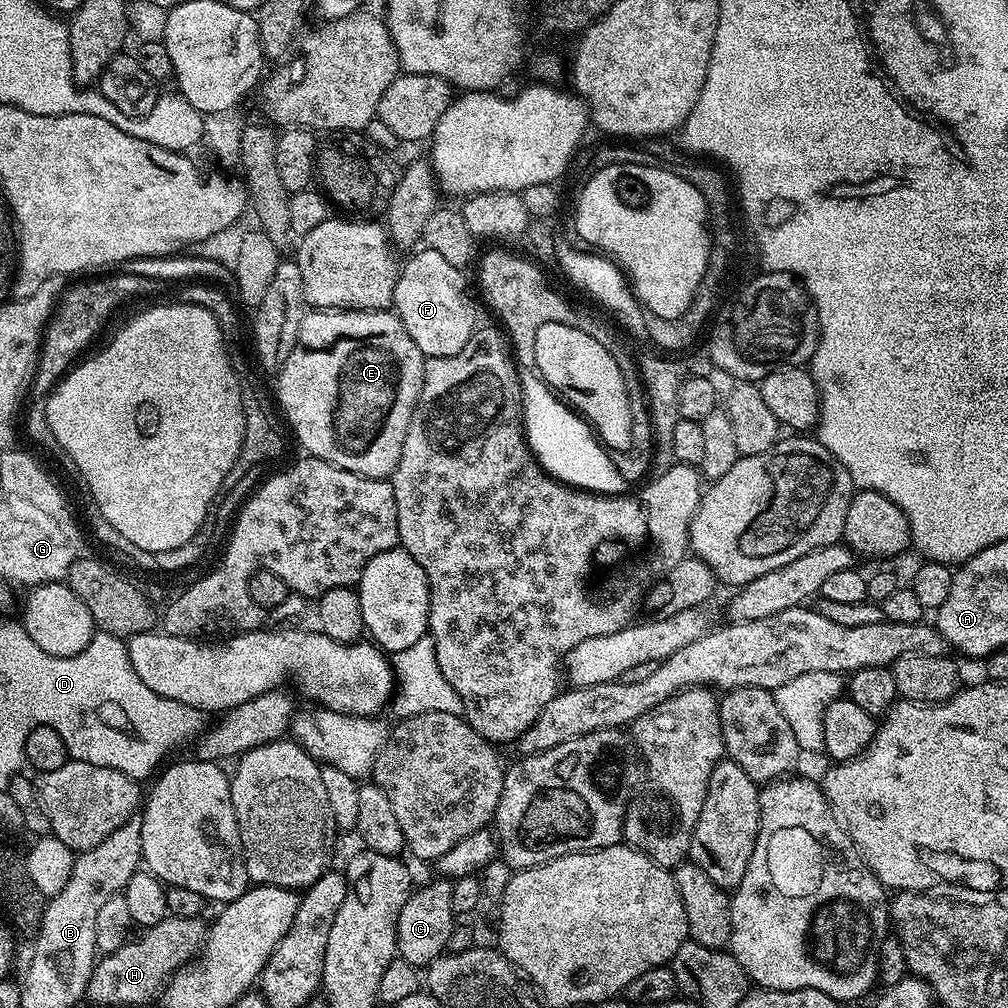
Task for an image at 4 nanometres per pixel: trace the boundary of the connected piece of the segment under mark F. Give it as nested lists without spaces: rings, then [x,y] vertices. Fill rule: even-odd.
[[[426,246],[413,251],[409,256],[412,257],[403,261],[400,276],[394,286],[392,308],[399,316],[406,334],[414,338],[414,346],[418,346],[424,357],[446,358],[450,354],[458,354],[458,350],[470,342],[477,327],[476,308],[464,285],[465,273],[450,266],[442,254]]]

